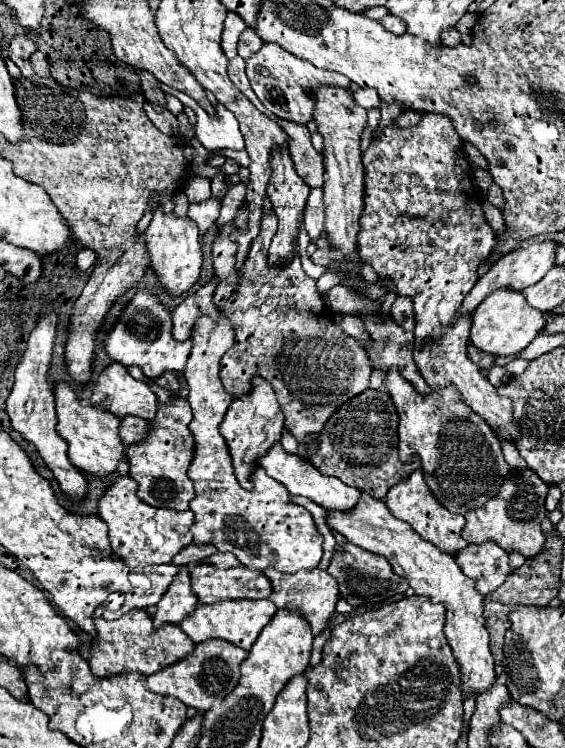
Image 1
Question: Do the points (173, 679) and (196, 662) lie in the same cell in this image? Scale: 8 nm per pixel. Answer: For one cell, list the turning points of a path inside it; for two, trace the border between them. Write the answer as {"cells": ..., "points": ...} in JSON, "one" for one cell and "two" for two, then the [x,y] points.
{"cells":"one","points":[[187,672]]}

